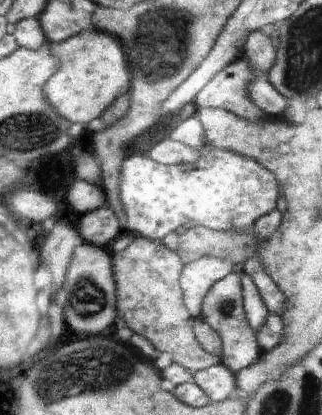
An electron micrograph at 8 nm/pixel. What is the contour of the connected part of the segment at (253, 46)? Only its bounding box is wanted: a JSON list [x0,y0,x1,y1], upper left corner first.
[244,31,276,77]

